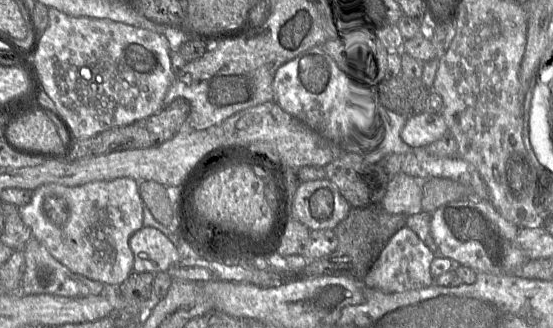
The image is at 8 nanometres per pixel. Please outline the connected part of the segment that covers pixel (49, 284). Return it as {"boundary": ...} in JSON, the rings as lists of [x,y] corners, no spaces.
{"boundary":[[[35,237],[30,239],[22,252],[25,258],[25,270],[20,282],[20,289],[23,294],[45,294],[63,297],[85,297],[106,294],[106,286],[103,283],[69,270],[57,261]]]}

